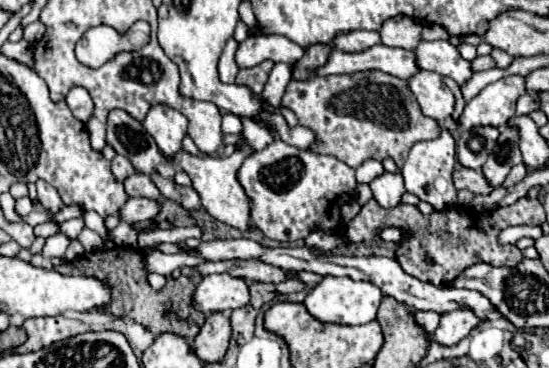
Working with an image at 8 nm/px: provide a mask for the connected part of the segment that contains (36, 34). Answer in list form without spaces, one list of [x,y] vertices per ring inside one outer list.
[[[35,21],[23,29],[23,39],[29,43],[35,43],[43,37],[43,33],[45,33],[45,25],[41,21]]]

